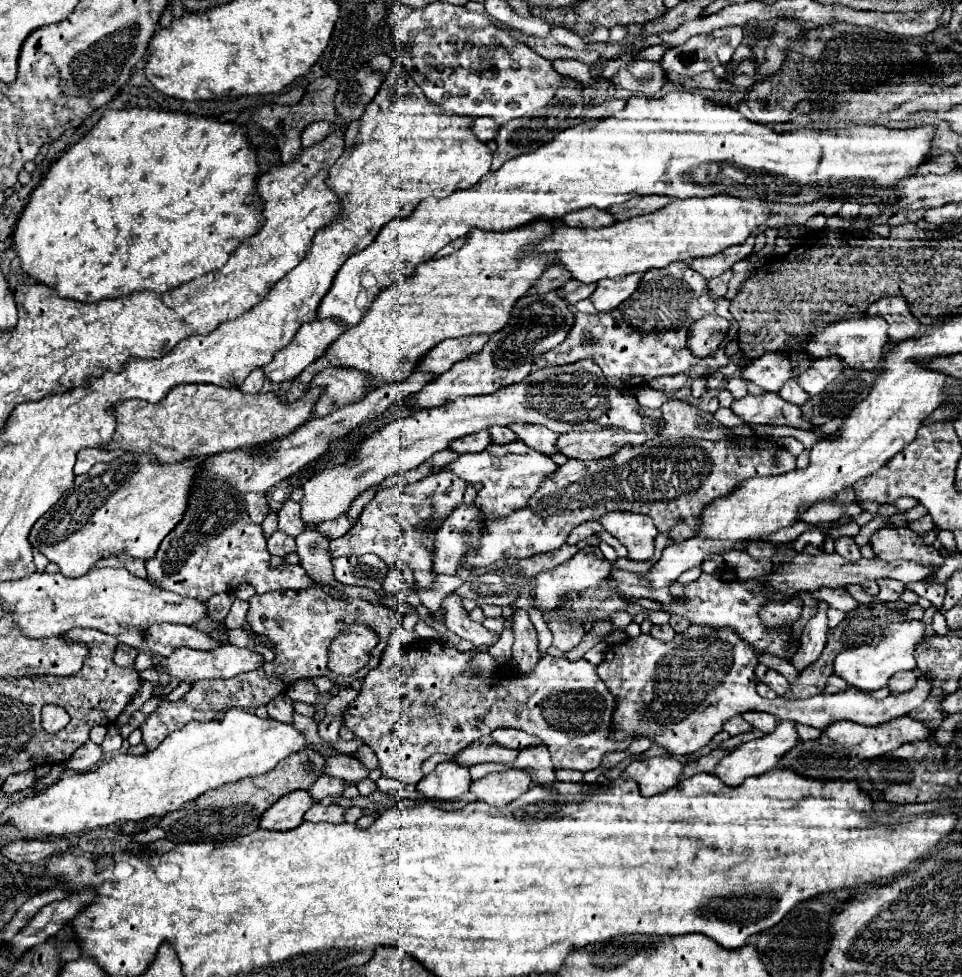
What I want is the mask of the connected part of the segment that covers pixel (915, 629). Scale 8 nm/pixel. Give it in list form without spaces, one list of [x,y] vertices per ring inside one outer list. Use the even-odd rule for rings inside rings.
[[[922,620],[900,622],[894,626],[892,632],[884,632],[882,636],[874,638],[870,644],[862,644],[858,648],[844,650],[834,660],[834,672],[846,680],[848,686],[856,686],[860,690],[878,690],[884,688],[888,678],[896,672],[914,670],[916,658],[914,650],[926,636],[926,624]]]

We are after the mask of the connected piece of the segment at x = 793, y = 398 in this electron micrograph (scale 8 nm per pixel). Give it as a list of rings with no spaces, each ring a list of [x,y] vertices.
[[[790,380],[788,384],[784,384],[784,388],[780,388],[780,392],[778,392],[784,400],[790,400],[790,402],[794,402],[794,404],[798,404],[798,406],[804,406],[806,402],[808,402],[808,394],[800,388],[800,384],[796,382],[796,380]]]

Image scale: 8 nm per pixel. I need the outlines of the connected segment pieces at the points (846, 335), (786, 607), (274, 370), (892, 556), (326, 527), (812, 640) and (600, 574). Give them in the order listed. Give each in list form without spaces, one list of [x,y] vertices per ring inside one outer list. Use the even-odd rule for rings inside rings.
[[[866,316],[864,320],[840,320],[840,324],[832,324],[832,328],[812,328],[808,332],[808,340],[800,348],[808,352],[812,358],[840,356],[850,368],[876,370],[882,360],[882,348],[886,342],[888,342],[888,322]]]
[[[792,596],[788,604],[766,604],[760,610],[760,618],[764,624],[792,624],[792,620],[798,620],[802,610],[802,600]]]
[[[314,320],[302,324],[300,332],[296,332],[296,340],[292,340],[288,348],[276,352],[274,360],[264,366],[266,378],[272,382],[296,378],[308,364],[318,360],[346,328],[348,326],[340,324],[340,320]]]
[[[886,526],[878,532],[874,532],[874,536],[870,538],[870,544],[874,548],[874,554],[886,562],[912,560],[912,562],[932,566],[934,572],[928,578],[924,578],[924,582],[928,582],[928,584],[934,582],[936,572],[944,566],[944,556],[934,546],[926,546],[920,540],[920,536],[916,532],[912,532],[910,528]]]
[[[348,512],[338,516],[336,520],[330,520],[330,522],[320,522],[314,526],[320,534],[324,534],[328,540],[334,540],[334,538],[340,538],[340,536],[346,536],[352,528],[352,522],[348,520]]]
[[[818,600],[818,606],[816,606],[816,614],[808,620],[806,628],[802,630],[802,646],[800,646],[800,656],[796,656],[796,660],[792,660],[792,664],[796,666],[796,670],[804,670],[808,664],[812,664],[824,644],[826,644],[826,632],[828,632],[828,604]]]
[[[592,550],[576,552],[570,560],[556,566],[554,570],[536,576],[534,590],[532,590],[536,608],[540,610],[556,608],[564,592],[568,590],[582,592],[584,588],[598,586],[600,580],[604,580],[604,576],[608,576],[610,570],[612,564],[604,556],[598,556]]]

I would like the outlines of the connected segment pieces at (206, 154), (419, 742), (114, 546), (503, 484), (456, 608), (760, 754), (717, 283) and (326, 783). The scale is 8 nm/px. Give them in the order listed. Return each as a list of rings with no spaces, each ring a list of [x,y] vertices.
[[[132,108],[132,110],[106,110],[98,124],[76,144],[72,144],[56,162],[50,164],[48,172],[42,176],[40,184],[32,190],[28,204],[18,216],[14,228],[14,252],[20,258],[22,270],[40,284],[46,284],[58,292],[62,298],[72,298],[80,302],[100,302],[104,298],[128,296],[136,290],[154,290],[166,292],[174,286],[190,282],[196,276],[202,276],[210,270],[218,270],[226,264],[234,248],[248,236],[252,236],[264,222],[260,210],[262,200],[256,190],[256,154],[252,152],[246,134],[240,126],[218,122],[216,118],[184,114],[184,112],[164,112],[150,108]]]
[[[416,640],[416,642],[406,644],[406,646],[388,646],[388,648],[384,650],[380,664],[364,678],[360,696],[348,706],[348,710],[346,710],[343,717],[344,724],[352,730],[354,735],[358,736],[358,738],[362,738],[362,740],[376,752],[376,756],[378,756],[378,760],[380,760],[380,770],[382,770],[384,776],[396,778],[396,780],[400,780],[402,784],[418,784],[420,778],[422,778],[420,768],[422,768],[422,762],[424,762],[426,758],[430,758],[432,754],[448,754],[448,756],[458,754],[458,752],[464,750],[472,740],[478,740],[478,738],[490,734],[490,732],[496,730],[496,728],[516,728],[516,730],[528,732],[528,734],[532,734],[532,736],[538,736],[538,738],[548,746],[556,770],[558,770],[558,768],[574,768],[574,770],[584,770],[584,772],[586,772],[586,770],[594,770],[594,768],[600,766],[600,762],[602,762],[602,758],[604,758],[606,754],[626,750],[626,748],[630,746],[630,742],[634,740],[634,736],[628,736],[628,738],[624,738],[622,742],[610,740],[610,738],[612,738],[612,714],[614,714],[614,710],[616,710],[618,700],[616,700],[614,694],[606,688],[606,682],[600,680],[600,676],[598,676],[598,672],[596,672],[598,666],[594,666],[594,664],[588,662],[586,658],[580,658],[580,660],[572,662],[572,660],[568,660],[568,658],[554,658],[554,656],[548,656],[548,654],[546,654],[546,656],[540,658],[538,666],[536,666],[530,674],[518,674],[514,668],[500,668],[500,670],[496,672],[496,676],[502,676],[502,678],[508,678],[508,676],[510,676],[512,680],[494,680],[494,684],[482,684],[482,682],[474,680],[472,670],[470,670],[470,666],[468,666],[468,660],[470,660],[472,654],[474,654],[474,650],[470,650],[470,652],[458,652],[456,648],[446,646],[446,644],[442,644],[440,640]]]
[[[124,454],[108,464],[96,464],[90,472],[76,476],[74,490],[64,492],[64,496],[44,516],[40,516],[32,528],[30,540],[34,548],[38,548],[50,562],[60,568],[64,576],[70,578],[82,576],[102,558],[118,556],[124,552],[140,560],[150,560],[174,524],[180,522],[198,466],[198,458],[176,464],[160,464],[158,460],[136,454]]]
[[[514,440],[510,444],[490,444],[482,452],[462,454],[446,468],[452,468],[452,472],[456,472],[466,482],[482,482],[482,490],[476,496],[476,506],[484,514],[504,518],[516,510],[522,510],[540,488],[540,484],[558,470],[558,464],[552,458],[528,448],[524,442]]]
[[[456,592],[448,594],[442,604],[440,604],[440,612],[444,616],[446,628],[450,632],[454,632],[456,636],[472,642],[474,646],[482,646],[482,644],[494,644],[498,640],[498,636],[492,636],[482,624],[476,624],[474,620],[470,620],[468,612],[462,606],[462,596],[458,596]]]
[[[780,720],[776,730],[772,734],[766,734],[762,738],[756,738],[756,740],[750,740],[750,742],[744,742],[742,746],[738,746],[736,750],[732,750],[720,764],[718,768],[714,770],[716,776],[720,776],[722,782],[726,782],[728,786],[738,786],[742,784],[744,778],[748,776],[760,776],[762,772],[768,772],[772,768],[778,766],[778,762],[784,758],[786,752],[790,752],[796,744],[800,744],[798,740],[798,734],[796,734],[796,724],[792,720]]]
[[[726,270],[726,272],[722,272],[722,274],[720,274],[720,278],[714,278],[714,280],[710,280],[710,282],[708,282],[708,288],[710,288],[712,298],[722,298],[722,296],[726,296],[728,282],[730,282],[732,274],[734,274],[732,270]]]
[[[320,776],[310,788],[308,792],[314,796],[316,802],[320,802],[326,796],[342,796],[342,792],[346,790],[348,782],[342,778],[332,778],[332,776]]]

